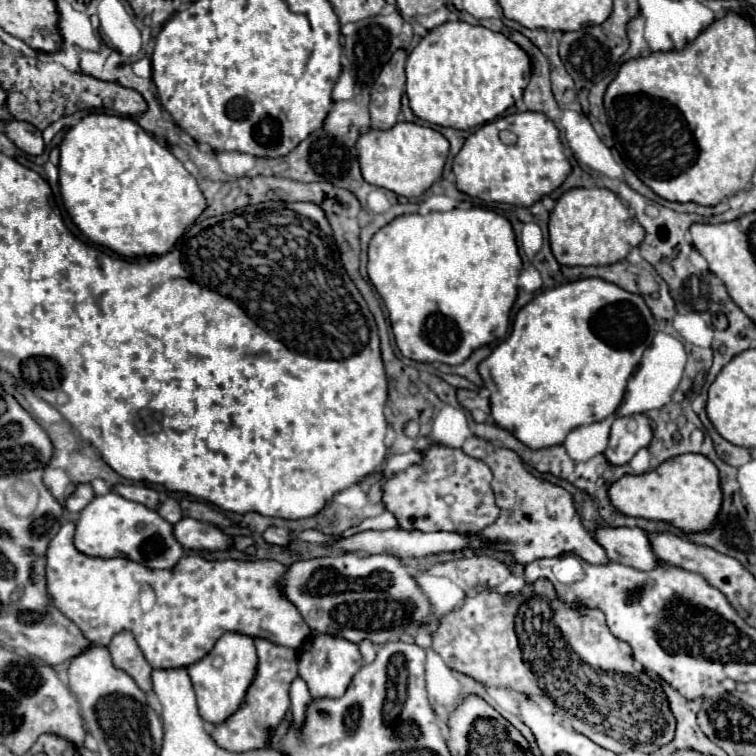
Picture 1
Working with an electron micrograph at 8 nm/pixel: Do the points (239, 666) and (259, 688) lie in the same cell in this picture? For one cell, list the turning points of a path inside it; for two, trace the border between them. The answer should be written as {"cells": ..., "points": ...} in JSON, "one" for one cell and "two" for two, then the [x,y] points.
{"cells":"two","points":[[211,726],[221,724],[221,722],[224,722],[237,710],[241,702],[243,702],[249,684],[253,682],[258,662],[254,639]]}

